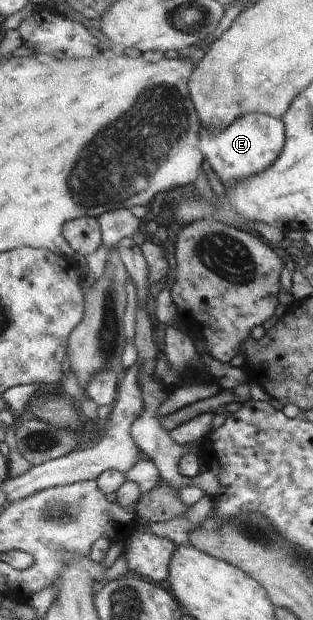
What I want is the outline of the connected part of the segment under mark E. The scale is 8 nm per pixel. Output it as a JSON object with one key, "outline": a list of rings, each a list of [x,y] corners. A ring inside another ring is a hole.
{"outline":[[[250,113],[238,117],[226,128],[204,128],[200,123],[198,148],[217,179],[229,187],[266,170],[284,148],[285,135],[282,120],[267,114]]]}

